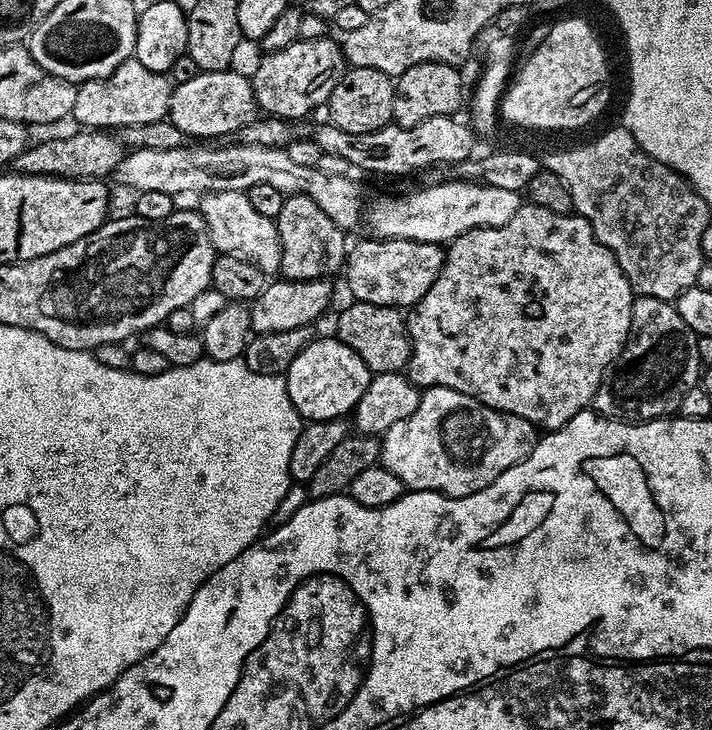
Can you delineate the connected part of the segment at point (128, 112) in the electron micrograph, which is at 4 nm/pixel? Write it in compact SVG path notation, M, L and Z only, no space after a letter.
M133 58L122 62L122 66L118 66L114 70L114 74L110 74L106 78L94 78L79 85L74 98L71 119L77 120L80 123L77 125L84 130L119 130L126 126L142 126L146 122L158 122L168 115L173 87L171 79L165 73L146 70L146 66L142 66L142 62Z

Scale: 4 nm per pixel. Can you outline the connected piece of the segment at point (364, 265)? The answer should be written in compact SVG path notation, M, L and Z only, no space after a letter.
M367 238L349 247L342 276L348 279L351 299L361 304L411 309L434 286L434 280L444 265L445 249L439 244L421 240L386 240Z

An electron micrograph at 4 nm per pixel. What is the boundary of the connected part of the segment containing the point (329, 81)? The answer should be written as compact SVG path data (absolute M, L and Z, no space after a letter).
M328 36L295 40L290 46L261 57L256 73L250 76L259 111L289 122L310 115L319 104L320 107L327 105L334 86L338 86L346 71L343 47L337 41L335 44Z

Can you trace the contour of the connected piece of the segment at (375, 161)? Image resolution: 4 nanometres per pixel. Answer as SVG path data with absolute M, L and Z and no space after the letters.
M435 116L418 122L418 126L398 126L387 124L370 134L346 134L338 130L331 122L324 122L314 139L324 154L334 154L354 162L361 173L373 172L376 176L408 176L411 172L420 172L423 168L432 168L435 164L455 166L469 159L478 144L478 137L469 125L455 123L452 116Z

